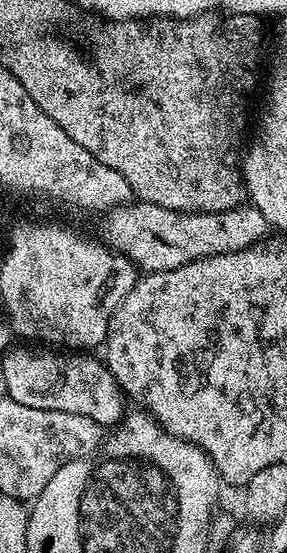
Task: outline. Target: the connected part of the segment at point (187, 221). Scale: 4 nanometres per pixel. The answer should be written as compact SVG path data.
M132 201L121 207L112 207L102 216L99 223L98 238L103 246L125 256L140 272L172 271L181 265L189 265L189 261L197 261L205 257L217 257L221 253L237 253L254 243L260 243L269 235L269 224L255 207L244 205L225 209L221 213L185 213L165 209L161 205L153 205L142 201Z

